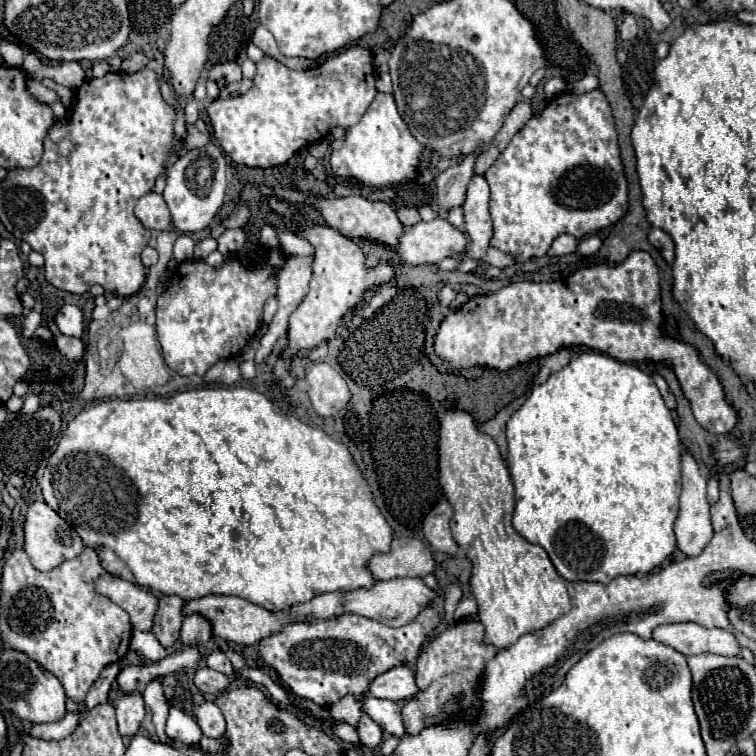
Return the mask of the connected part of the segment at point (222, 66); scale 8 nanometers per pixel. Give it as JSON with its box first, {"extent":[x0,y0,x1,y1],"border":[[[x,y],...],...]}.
{"extent":[207,61,241,81],"border":[[[227,61],[227,63],[215,63],[207,69],[207,79],[211,81],[241,81],[241,67],[235,61]]]}

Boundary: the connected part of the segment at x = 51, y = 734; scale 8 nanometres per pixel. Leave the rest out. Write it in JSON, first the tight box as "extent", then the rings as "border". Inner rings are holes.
{"extent":[31,713,71,739],"border":[[[71,713],[65,715],[61,721],[35,725],[35,727],[31,729],[31,735],[41,737],[41,739],[63,739],[63,737],[71,735]]]}

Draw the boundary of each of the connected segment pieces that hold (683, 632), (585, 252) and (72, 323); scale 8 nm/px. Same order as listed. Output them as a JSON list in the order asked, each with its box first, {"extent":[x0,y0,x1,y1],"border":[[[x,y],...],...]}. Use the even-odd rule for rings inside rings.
[{"extent":[653,623,739,655],"border":[[[675,623],[659,625],[653,639],[673,647],[675,651],[689,655],[715,653],[715,655],[739,655],[739,643],[731,629],[705,629],[697,623]]]},{"extent":[575,235,601,257],"border":[[[591,235],[591,237],[585,237],[585,239],[581,239],[579,241],[579,245],[577,245],[577,249],[575,249],[575,253],[577,255],[581,255],[581,257],[593,257],[593,255],[597,255],[599,253],[599,249],[601,249],[601,239],[597,237],[597,235]]]},{"extent":[55,305,83,337],"border":[[[63,305],[55,315],[55,325],[63,335],[81,337],[83,335],[83,313],[75,305]]]}]

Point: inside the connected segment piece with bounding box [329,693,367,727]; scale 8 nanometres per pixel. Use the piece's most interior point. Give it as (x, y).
(349, 709)

